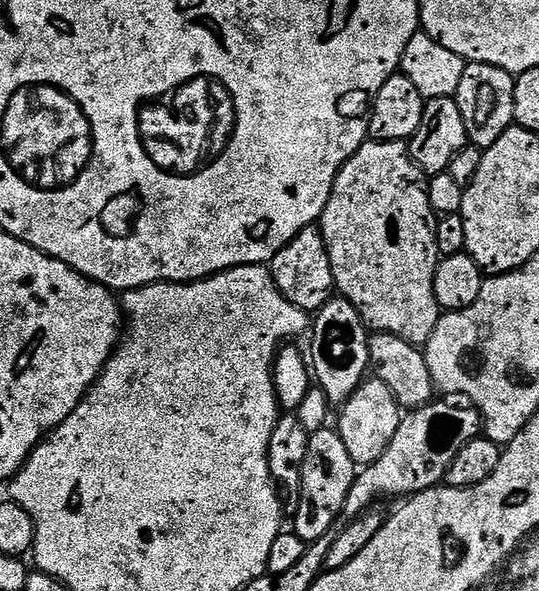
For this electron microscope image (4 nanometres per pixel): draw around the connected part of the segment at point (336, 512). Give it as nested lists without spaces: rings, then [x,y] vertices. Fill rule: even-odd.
[[[328,427],[311,434],[309,451],[305,455],[305,463],[301,471],[301,491],[299,503],[294,506],[295,525],[293,532],[305,542],[312,543],[321,539],[330,529],[336,528],[343,517],[343,508],[355,485],[357,466],[353,455],[349,455],[345,447],[345,439],[341,439],[338,428]]]

